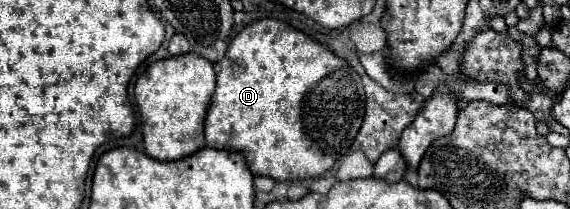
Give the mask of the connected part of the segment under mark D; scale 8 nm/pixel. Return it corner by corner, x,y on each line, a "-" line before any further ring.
259,19
251,25
247,25
229,45
223,61
217,63
219,67
219,73
217,73
217,89
215,89
215,95
213,95
213,101
211,101
211,107
207,111
207,119
205,119
205,139
207,139
207,145
213,147
213,149
225,149
225,151
239,151
251,173
253,175
267,175
267,177
273,177
275,181
301,181
301,179
311,179
311,177
319,177
323,175
325,171
329,171
337,159
341,159
357,131
361,129
361,123
363,123
363,117
365,117
365,91
363,91
363,85
361,85
361,77
357,75
357,71
347,63
343,61
341,57
337,59
337,55
327,49
325,45
309,39
305,33
293,29
291,25
283,23
283,21
277,21
277,19

